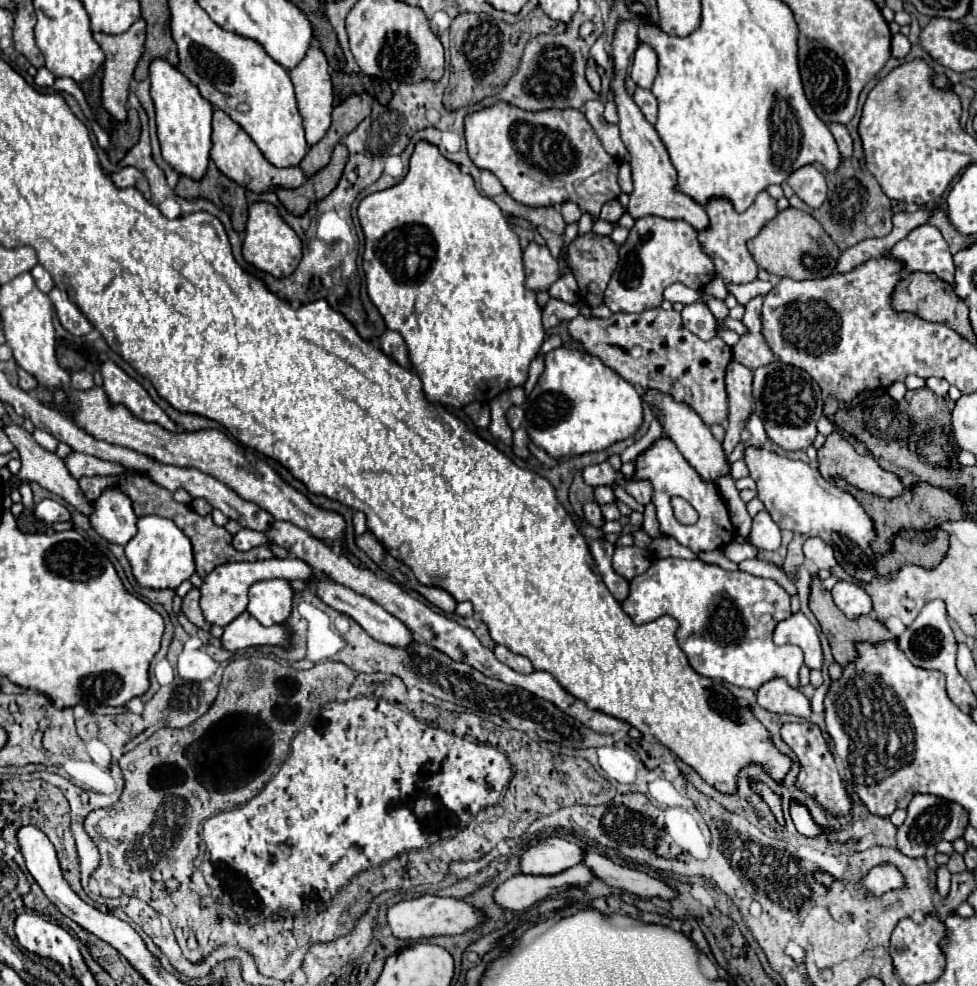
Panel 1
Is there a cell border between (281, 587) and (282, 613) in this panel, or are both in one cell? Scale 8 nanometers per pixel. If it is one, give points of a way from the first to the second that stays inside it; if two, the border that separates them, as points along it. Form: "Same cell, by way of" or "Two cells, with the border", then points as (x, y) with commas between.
Same cell, by way of (279, 598), (277, 609)

